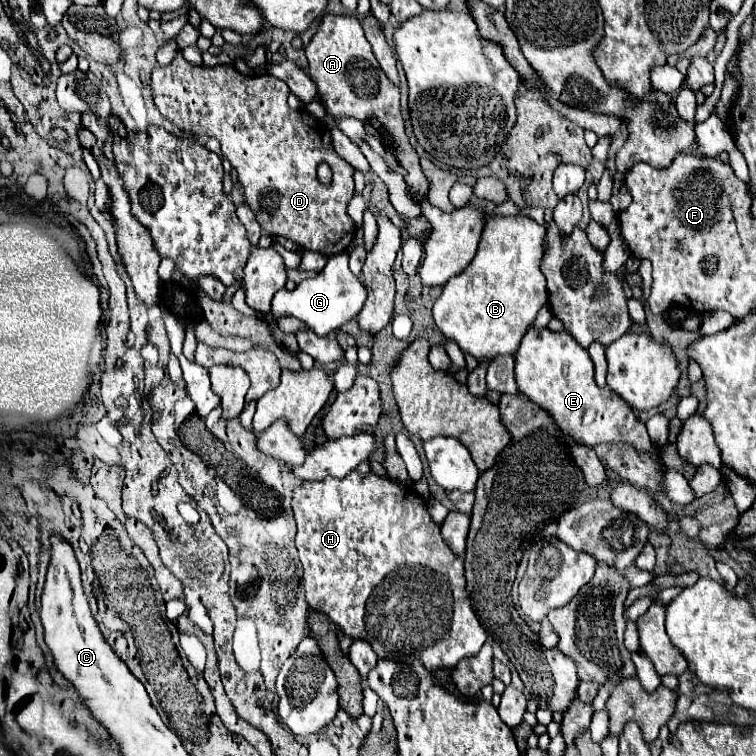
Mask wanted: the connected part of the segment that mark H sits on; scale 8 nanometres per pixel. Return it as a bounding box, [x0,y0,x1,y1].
[293,472,487,672]

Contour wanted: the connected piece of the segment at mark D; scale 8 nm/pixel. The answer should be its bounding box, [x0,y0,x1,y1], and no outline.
[151,52,357,256]

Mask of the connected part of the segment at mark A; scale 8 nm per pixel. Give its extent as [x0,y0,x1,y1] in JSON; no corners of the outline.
[305,14,427,196]

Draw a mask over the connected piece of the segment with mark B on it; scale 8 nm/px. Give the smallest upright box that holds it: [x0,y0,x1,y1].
[433,216,547,362]

